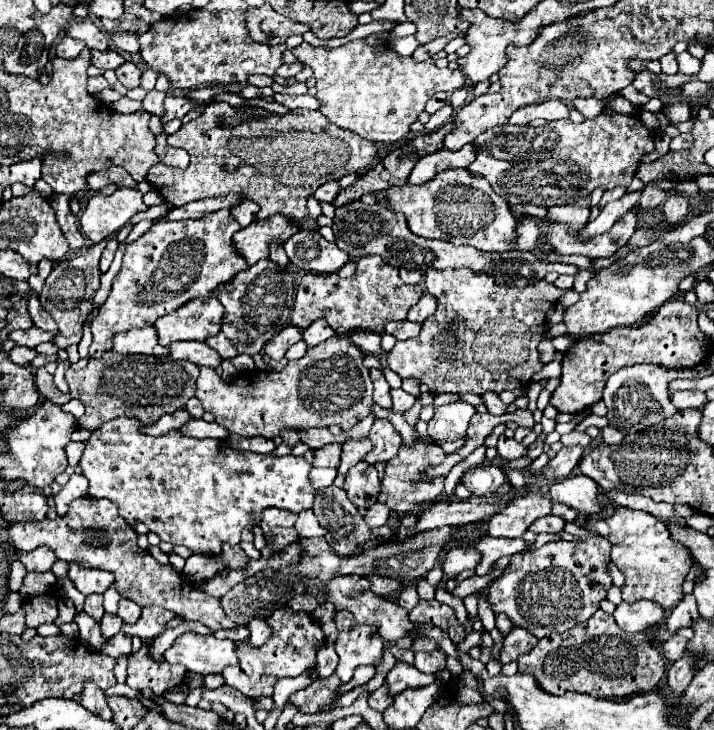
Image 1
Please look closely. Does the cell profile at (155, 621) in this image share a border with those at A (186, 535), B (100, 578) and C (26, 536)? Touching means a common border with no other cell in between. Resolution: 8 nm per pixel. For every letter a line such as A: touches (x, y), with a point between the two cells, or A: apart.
A: apart
B: apart
C: touches (161, 606)

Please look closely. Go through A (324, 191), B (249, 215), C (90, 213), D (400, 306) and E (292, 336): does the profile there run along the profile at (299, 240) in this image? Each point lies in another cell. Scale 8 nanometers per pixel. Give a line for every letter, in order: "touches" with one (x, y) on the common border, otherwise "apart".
A: apart
B: apart
C: apart
D: touches (319, 273)
E: apart

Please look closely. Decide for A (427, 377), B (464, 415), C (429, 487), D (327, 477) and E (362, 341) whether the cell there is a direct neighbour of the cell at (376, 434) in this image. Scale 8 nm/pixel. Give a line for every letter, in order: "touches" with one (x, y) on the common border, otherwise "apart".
A: apart
B: apart
C: touches (396, 454)
D: apart
E: apart

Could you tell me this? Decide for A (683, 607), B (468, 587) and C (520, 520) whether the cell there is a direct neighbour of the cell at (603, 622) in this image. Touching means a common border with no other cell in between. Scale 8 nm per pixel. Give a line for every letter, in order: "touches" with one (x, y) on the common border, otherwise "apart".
A: apart
B: apart
C: apart

